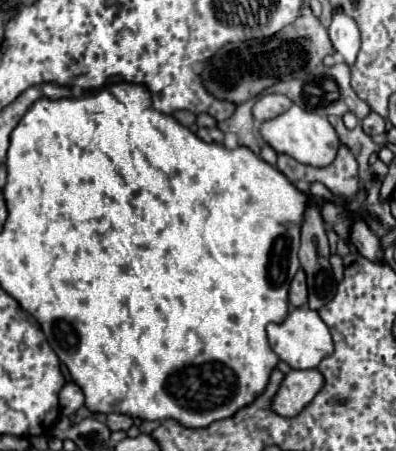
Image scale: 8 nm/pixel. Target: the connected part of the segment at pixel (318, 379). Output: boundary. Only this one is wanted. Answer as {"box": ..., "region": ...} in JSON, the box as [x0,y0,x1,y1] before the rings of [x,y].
{"box":[273,369,325,417],"region":[[[317,369],[289,371],[281,383],[279,393],[273,399],[273,411],[283,417],[295,417],[301,413],[313,397],[323,389],[325,379]]]}

